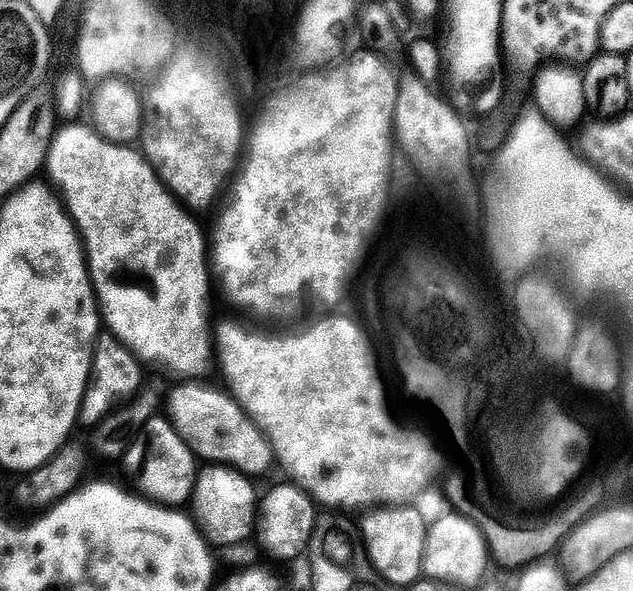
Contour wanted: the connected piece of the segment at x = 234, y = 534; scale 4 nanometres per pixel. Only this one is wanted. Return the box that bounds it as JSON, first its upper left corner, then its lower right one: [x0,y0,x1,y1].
[192,465,260,547]

